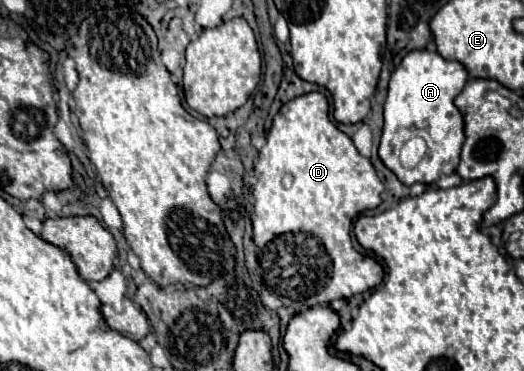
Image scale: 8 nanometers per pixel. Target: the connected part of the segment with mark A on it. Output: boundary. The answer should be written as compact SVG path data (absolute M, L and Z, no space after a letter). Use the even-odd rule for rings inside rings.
M414 49L410 51L398 69L390 77L388 99L384 103L384 131L378 147L378 155L388 169L392 169L404 185L416 181L434 185L442 173L454 173L460 161L460 149L464 143L464 117L462 111L454 105L454 99L460 95L468 81L468 71L458 61L444 59L438 51ZM422 137L428 143L426 155L414 169L406 169L398 161L402 145L412 139Z

